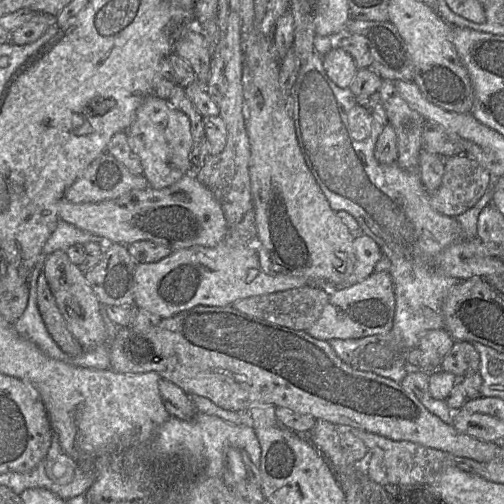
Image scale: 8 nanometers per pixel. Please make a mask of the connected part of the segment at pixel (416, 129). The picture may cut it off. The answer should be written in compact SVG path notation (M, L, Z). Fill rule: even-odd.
M383 80L378 92L388 116L388 123L397 135L397 165L406 170L419 168L422 132L426 120L399 95L394 82Z

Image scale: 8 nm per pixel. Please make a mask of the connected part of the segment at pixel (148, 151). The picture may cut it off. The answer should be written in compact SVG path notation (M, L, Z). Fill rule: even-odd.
M150 94L136 111L134 120L125 131L128 144L138 156L143 175L154 189L166 188L182 176L193 172L191 168L192 136L190 120L185 113L170 105L168 100Z

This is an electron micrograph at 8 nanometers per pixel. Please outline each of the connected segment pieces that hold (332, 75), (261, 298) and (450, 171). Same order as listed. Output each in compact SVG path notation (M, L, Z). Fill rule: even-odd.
M335 45L322 57L322 61L328 77L335 85L342 89L350 86L358 68L349 53Z
M316 285L251 296L235 301L231 306L241 313L294 330L307 331L320 317L329 299L330 291Z
M461 154L445 159L440 187L429 193L430 205L436 212L456 217L472 208L492 187L492 177L474 159Z

